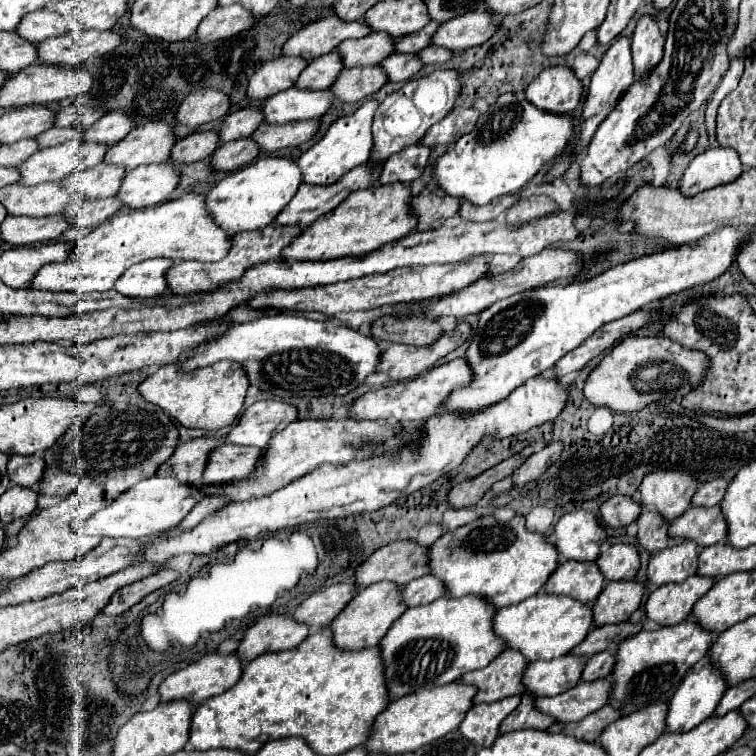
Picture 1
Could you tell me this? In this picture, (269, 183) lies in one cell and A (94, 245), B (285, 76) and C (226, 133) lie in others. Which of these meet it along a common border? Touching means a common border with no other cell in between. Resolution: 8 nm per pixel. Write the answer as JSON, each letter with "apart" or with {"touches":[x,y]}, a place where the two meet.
{"A":{"touches":[212,218]},"B":"apart","C":"apart"}

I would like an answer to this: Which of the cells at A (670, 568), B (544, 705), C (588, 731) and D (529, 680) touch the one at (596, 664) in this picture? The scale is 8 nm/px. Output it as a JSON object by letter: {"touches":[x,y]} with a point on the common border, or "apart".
{"A":"apart","B":{"touches":[592,681]},"C":"apart","D":{"touches":[583,668]}}

